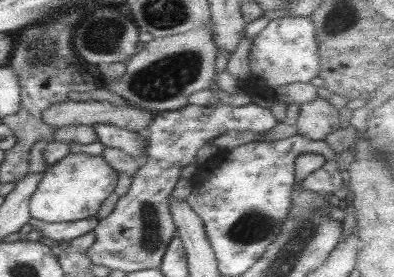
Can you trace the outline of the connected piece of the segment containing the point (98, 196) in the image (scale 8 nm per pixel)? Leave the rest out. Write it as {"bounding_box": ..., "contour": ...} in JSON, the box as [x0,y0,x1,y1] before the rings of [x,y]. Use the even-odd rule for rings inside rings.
{"bounding_box":[29,152,117,223],"contour":[[[68,152],[54,164],[46,166],[41,173],[29,199],[29,216],[48,223],[88,219],[96,215],[108,194],[112,193],[117,182],[117,174],[100,155]]]}

